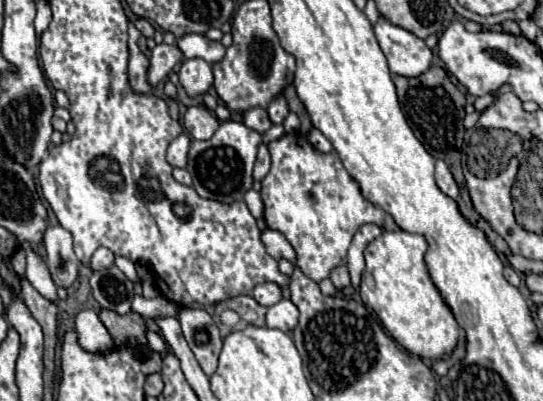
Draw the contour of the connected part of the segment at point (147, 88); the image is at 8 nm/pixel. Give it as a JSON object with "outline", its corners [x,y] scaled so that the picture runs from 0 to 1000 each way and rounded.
{"outline":[[[238,52],[238,207],[252,232],[282,232],[282,217],[271,202],[274,147],[252,117],[256,92],[260,82],[249,72],[245,52]]]}

